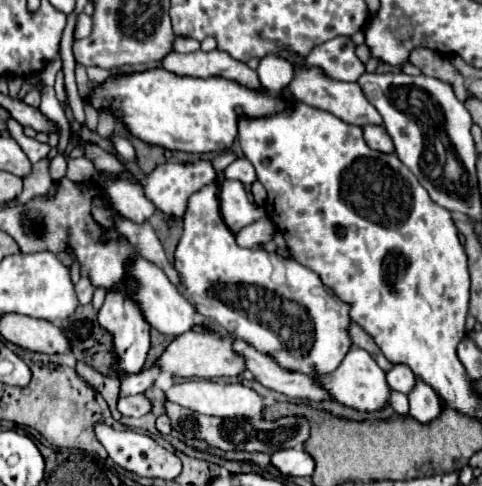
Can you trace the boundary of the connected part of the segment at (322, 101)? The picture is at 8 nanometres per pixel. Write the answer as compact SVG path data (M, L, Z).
M280 49L280 51L276 51L274 55L276 55L276 57L282 57L282 59L286 59L286 61L292 63L292 67L294 67L294 77L292 77L288 89L290 89L290 93L292 93L296 99L300 99L300 101L304 101L304 103L308 103L308 105L316 105L318 109L324 109L324 111L336 115L338 119L342 119L344 123L350 123L350 125L358 125L358 127L364 127L364 125L382 125L380 113L368 103L368 99L364 97L362 89L360 89L356 83L336 81L336 79L328 77L322 69L308 65L308 63L306 63L306 57L298 55L298 53L292 53L292 51L288 51L288 49Z

